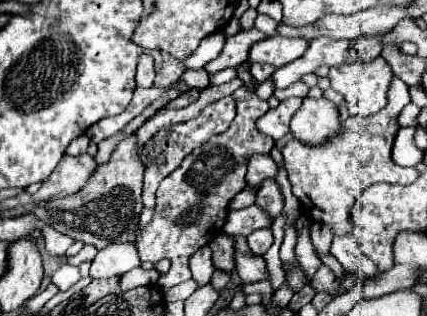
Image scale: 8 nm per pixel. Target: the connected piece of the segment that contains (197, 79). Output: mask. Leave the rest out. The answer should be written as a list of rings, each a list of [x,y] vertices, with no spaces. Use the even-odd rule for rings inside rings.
[[[185,71],[181,75],[181,81],[187,83],[189,89],[201,91],[201,89],[205,89],[209,85],[209,75],[205,71]]]

